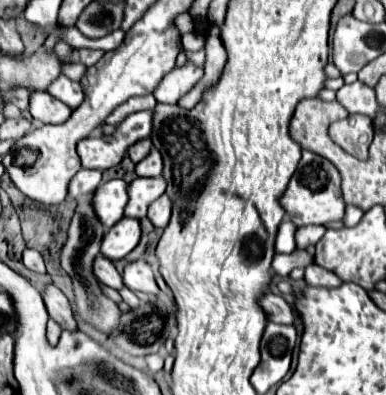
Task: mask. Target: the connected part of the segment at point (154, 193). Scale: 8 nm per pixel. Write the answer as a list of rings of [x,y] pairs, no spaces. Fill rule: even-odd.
[[[137,177],[127,185],[127,207],[125,207],[125,215],[127,217],[135,217],[135,219],[143,219],[147,215],[147,207],[151,201],[159,199],[165,193],[165,179],[163,177]]]

